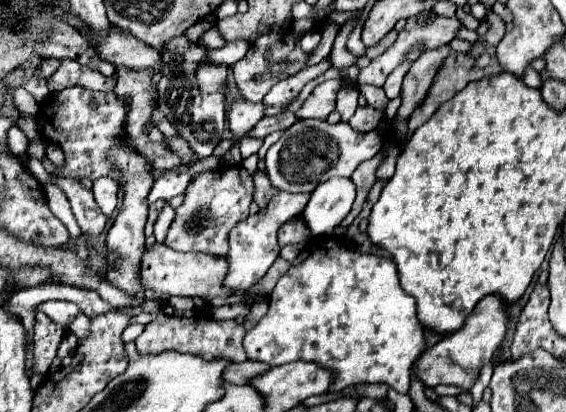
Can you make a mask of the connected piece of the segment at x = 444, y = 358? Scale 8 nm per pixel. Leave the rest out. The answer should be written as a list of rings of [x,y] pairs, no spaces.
[[[486,295],[476,305],[474,313],[470,313],[466,325],[460,331],[446,335],[440,343],[436,343],[432,349],[422,353],[422,357],[416,363],[418,379],[428,387],[436,387],[444,383],[444,385],[456,385],[466,391],[472,389],[480,377],[480,369],[486,363],[490,363],[492,355],[504,341],[508,323],[510,323],[510,305],[504,303],[498,295]]]

